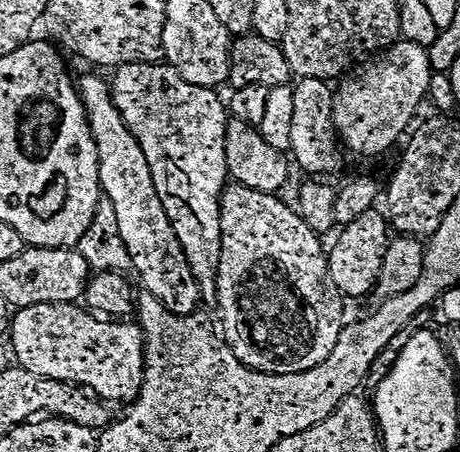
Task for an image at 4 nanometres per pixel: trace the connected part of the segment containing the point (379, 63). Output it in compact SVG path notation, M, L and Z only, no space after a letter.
M398 39L380 50L360 69L361 74L350 76L341 93L340 89L334 92L332 122L349 148L365 157L373 157L391 148L400 139L401 132L416 115L435 71L429 66L428 48L404 39Z

